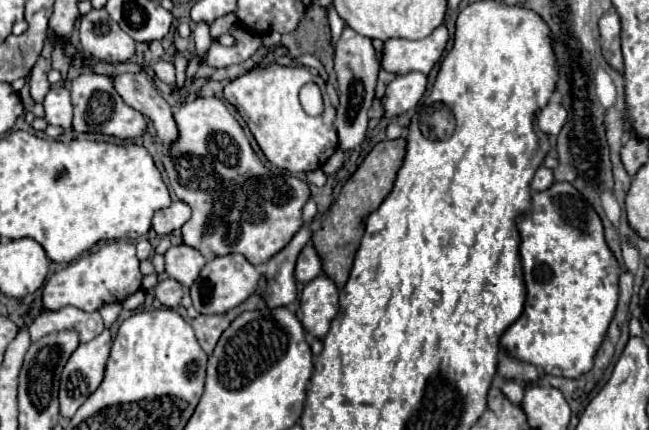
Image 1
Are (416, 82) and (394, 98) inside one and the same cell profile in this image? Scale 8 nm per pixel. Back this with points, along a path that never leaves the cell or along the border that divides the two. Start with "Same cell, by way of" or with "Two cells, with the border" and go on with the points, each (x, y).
Same cell, by way of (398, 85)

